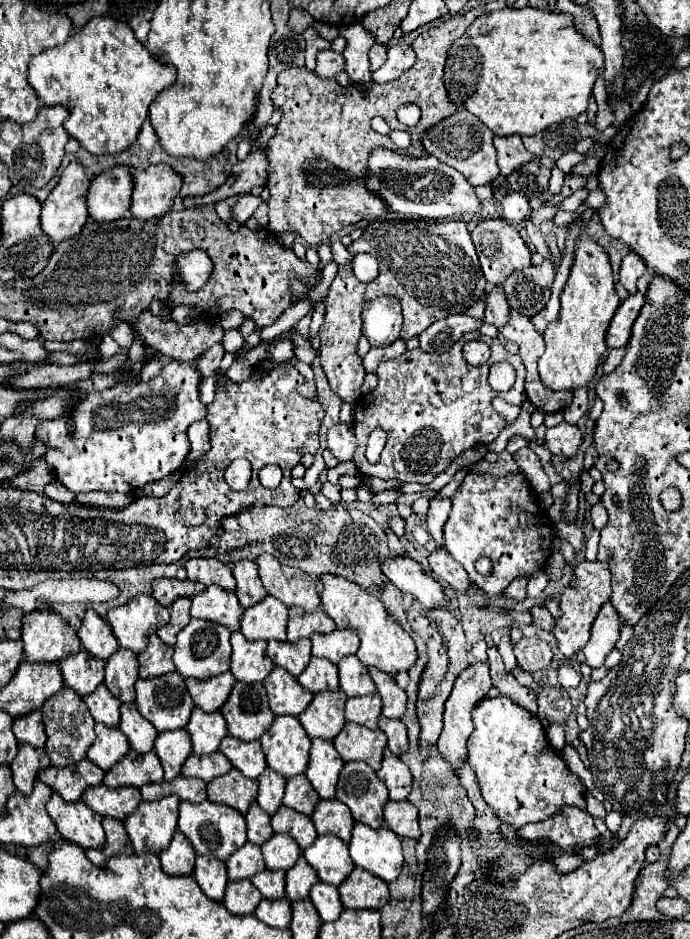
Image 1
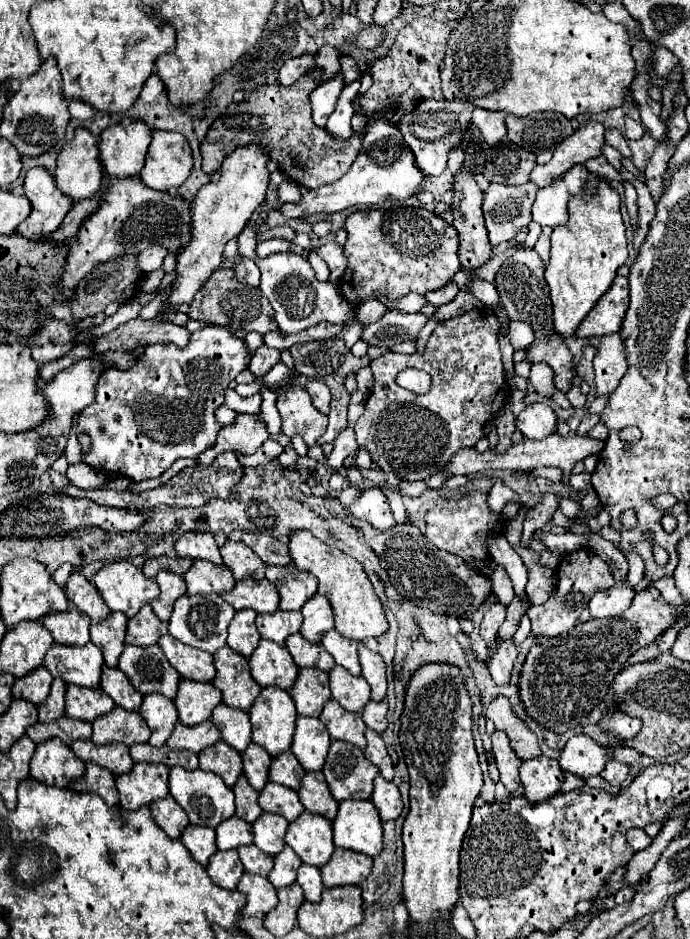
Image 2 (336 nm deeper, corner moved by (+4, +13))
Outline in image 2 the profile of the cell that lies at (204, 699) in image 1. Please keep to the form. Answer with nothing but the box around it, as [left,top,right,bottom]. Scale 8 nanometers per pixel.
[159,634,217,682]

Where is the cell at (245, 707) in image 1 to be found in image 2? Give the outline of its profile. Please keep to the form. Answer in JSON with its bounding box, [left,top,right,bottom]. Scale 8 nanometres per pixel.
[213,646,261,710]

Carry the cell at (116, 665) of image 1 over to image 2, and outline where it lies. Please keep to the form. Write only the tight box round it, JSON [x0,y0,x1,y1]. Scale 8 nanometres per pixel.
[91,612,127,668]

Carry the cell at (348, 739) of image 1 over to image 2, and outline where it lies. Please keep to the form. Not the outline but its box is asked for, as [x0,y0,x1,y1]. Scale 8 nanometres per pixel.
[319,700,367,750]

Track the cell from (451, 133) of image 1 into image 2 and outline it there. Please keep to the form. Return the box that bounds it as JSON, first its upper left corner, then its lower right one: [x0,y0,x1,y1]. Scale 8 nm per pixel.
[399,100,475,176]

